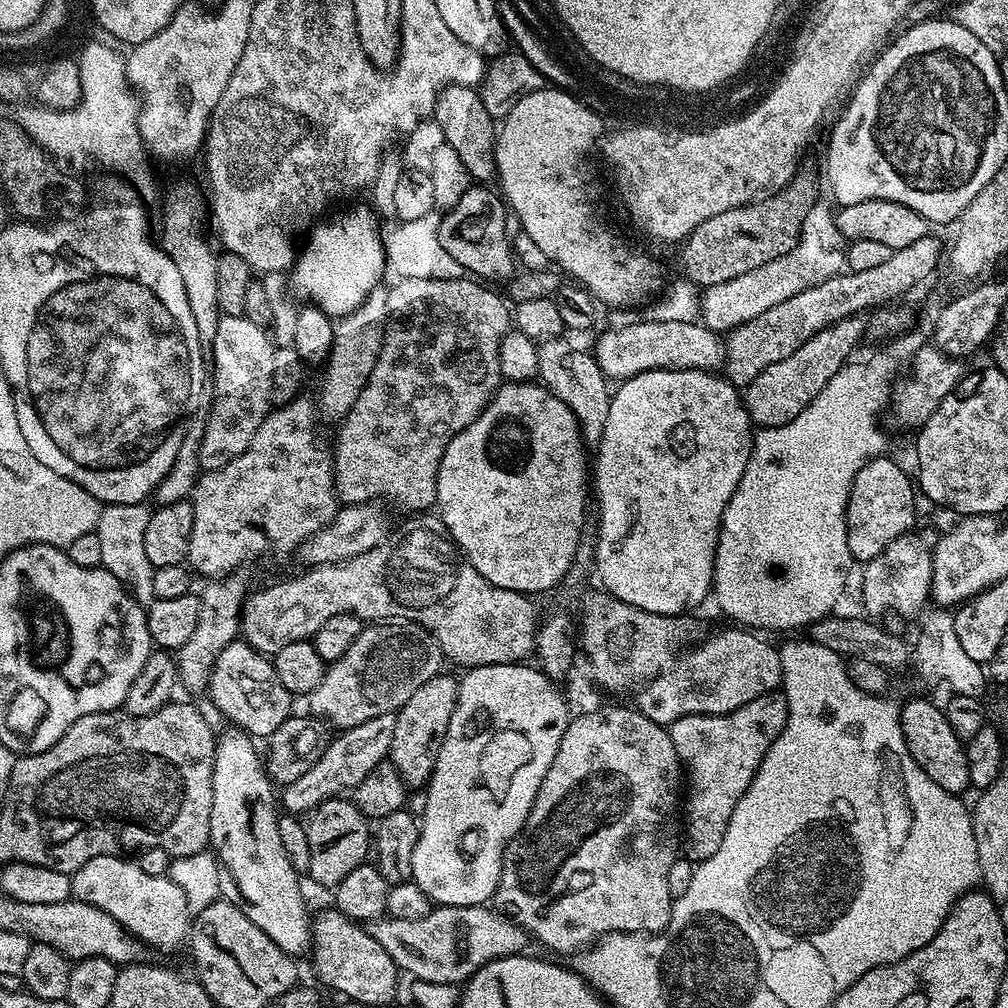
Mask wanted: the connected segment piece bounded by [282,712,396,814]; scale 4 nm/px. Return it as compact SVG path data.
M396 712L378 714L378 718L370 718L370 722L362 722L353 728L343 729L332 741L323 745L318 762L302 774L293 784L285 784L282 788L282 808L288 814L308 814L318 807L323 800L330 800L356 788L378 762L388 759L390 738L394 738L394 722Z

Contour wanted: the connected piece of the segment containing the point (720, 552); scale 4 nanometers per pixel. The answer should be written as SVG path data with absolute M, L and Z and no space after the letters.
M908 330L901 335L897 335L888 344L893 343L889 348L878 349L869 360L856 358L844 364L842 370L838 370L838 374L834 374L834 378L830 378L830 382L826 382L826 386L822 386L822 394L818 394L818 398L814 398L814 402L810 402L810 406L806 406L806 410L802 410L802 414L798 414L798 418L786 422L786 426L762 428L755 433L750 462L746 462L746 470L742 474L736 492L730 498L730 502L724 511L724 517L720 523L720 537L716 543L716 558L712 561L714 600L716 596L717 606L732 619L729 621L735 622L748 630L765 628L768 632L788 632L784 634L792 634L795 628L807 629L837 611L836 603L839 602L840 595L844 592L844 583L848 580L848 567L853 567L854 564L850 554L850 546L848 545L848 531L846 530L846 510L848 509L850 490L858 470L862 470L862 466L866 466L866 462L870 462L875 456L885 455L889 451L888 440L884 437L879 422L876 421L876 415L883 408L885 411L886 405L891 401L893 391L891 385L888 386L888 380L893 378L894 372L899 368L900 363L904 359L905 363L909 358L915 356L921 346L922 337L914 331Z

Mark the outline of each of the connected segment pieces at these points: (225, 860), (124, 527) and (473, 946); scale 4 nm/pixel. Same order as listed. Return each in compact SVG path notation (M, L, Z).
M235 726L225 727L215 741L210 848L218 857L223 871L232 875L236 889L230 894L230 900L281 950L300 958L312 946L312 920L304 905L301 877L294 866L290 866L290 854L286 854L278 834L281 813L278 811L277 789L262 763L261 753L259 756L252 744L255 744L253 737Z
M118 503L105 505L99 516L97 531L101 545L101 567L114 574L135 597L141 607L148 607L155 600L153 574L155 568L146 558L145 532L150 512L143 503Z
M437 905L425 918L394 919L385 916L371 921L367 930L390 955L397 969L412 974L413 979L436 985L461 985L482 965L499 957L519 955L530 942L524 928L487 905Z

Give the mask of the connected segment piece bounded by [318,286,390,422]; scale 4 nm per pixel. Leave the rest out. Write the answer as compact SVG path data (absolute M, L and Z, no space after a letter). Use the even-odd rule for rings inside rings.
M378 286L358 306L358 310L349 316L341 316L334 323L334 342L332 353L327 358L326 367L323 369L324 382L320 386L320 400L318 399L318 412L333 422L344 419L344 415L358 402L358 394L366 386L370 374L374 370L374 362L378 362L378 354L382 350L384 331L390 323L390 305L388 303L389 289ZM328 368L328 369L327 369Z

